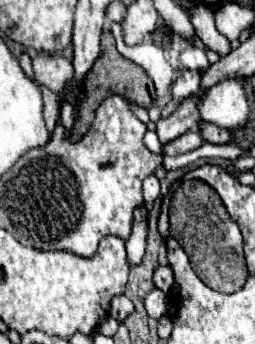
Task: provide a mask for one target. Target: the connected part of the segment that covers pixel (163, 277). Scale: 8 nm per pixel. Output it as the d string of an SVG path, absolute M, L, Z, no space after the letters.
M159 266L157 270L155 270L155 276L153 276L153 282L155 282L155 286L161 290L161 292L169 292L171 290L171 286L173 286L173 270L169 268L169 266Z

